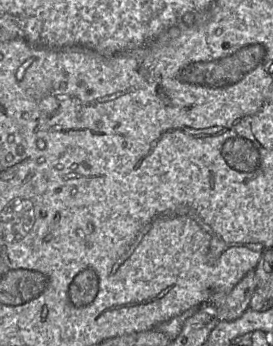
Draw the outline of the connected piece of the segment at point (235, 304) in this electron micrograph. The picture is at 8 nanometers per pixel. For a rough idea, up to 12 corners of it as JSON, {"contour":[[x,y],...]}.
{"contour":[[250,270],[230,292],[213,294],[199,310],[233,321],[249,308],[256,289]]}

